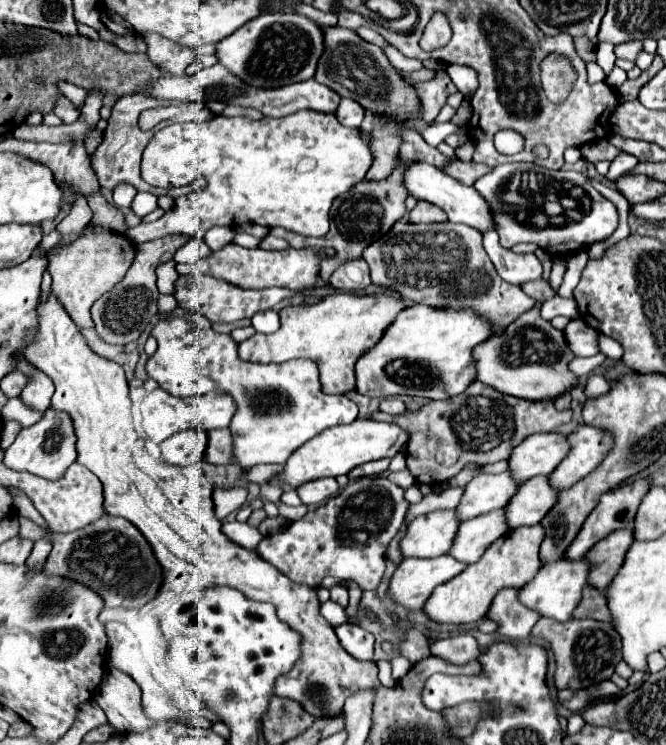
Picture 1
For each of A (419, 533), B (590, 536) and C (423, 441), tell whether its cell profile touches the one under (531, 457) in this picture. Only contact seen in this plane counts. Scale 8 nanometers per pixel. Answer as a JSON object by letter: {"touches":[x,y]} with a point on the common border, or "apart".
{"A":"apart","B":"apart","C":{"touches":[529,436]}}

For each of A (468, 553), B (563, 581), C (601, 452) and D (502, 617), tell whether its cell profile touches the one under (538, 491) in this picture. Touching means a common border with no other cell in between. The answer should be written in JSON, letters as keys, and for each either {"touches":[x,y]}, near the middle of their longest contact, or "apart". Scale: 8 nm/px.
{"A":{"touches":[506,519]},"B":"apart","C":{"touches":[552,485]},"D":"apart"}

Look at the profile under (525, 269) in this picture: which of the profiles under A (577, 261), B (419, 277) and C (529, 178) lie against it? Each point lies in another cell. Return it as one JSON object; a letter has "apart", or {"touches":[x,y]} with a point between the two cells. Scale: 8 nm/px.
{"A":"apart","B":{"touches":[493,265]},"C":{"touches":[500,241]}}

